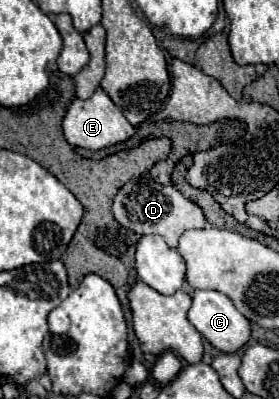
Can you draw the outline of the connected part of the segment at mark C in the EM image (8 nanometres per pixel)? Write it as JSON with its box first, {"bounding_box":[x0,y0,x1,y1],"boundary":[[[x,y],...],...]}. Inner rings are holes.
{"bounding_box":[187,290,251,352],"boundary":[[[195,290],[193,304],[189,308],[187,318],[199,330],[199,334],[211,346],[215,346],[221,352],[237,352],[251,338],[251,324],[249,324],[249,320],[233,306],[229,296],[225,296],[223,292],[217,292],[217,290]]]}

